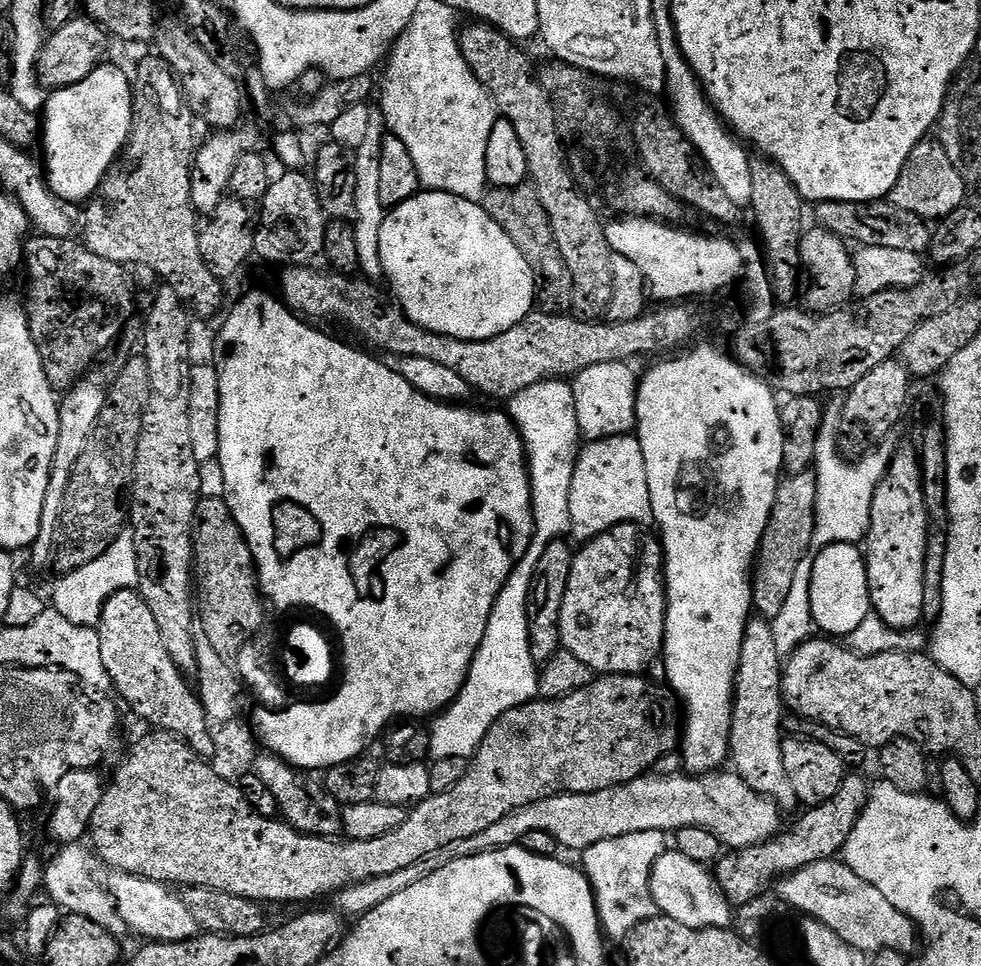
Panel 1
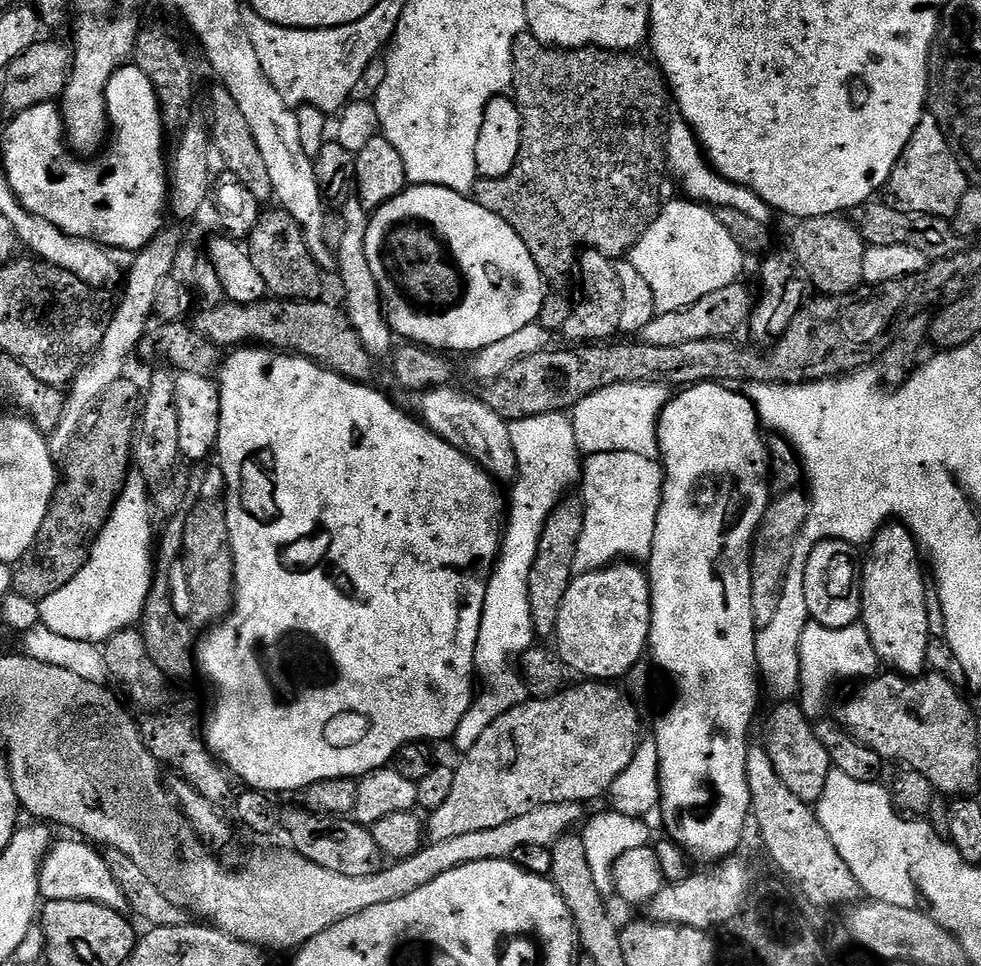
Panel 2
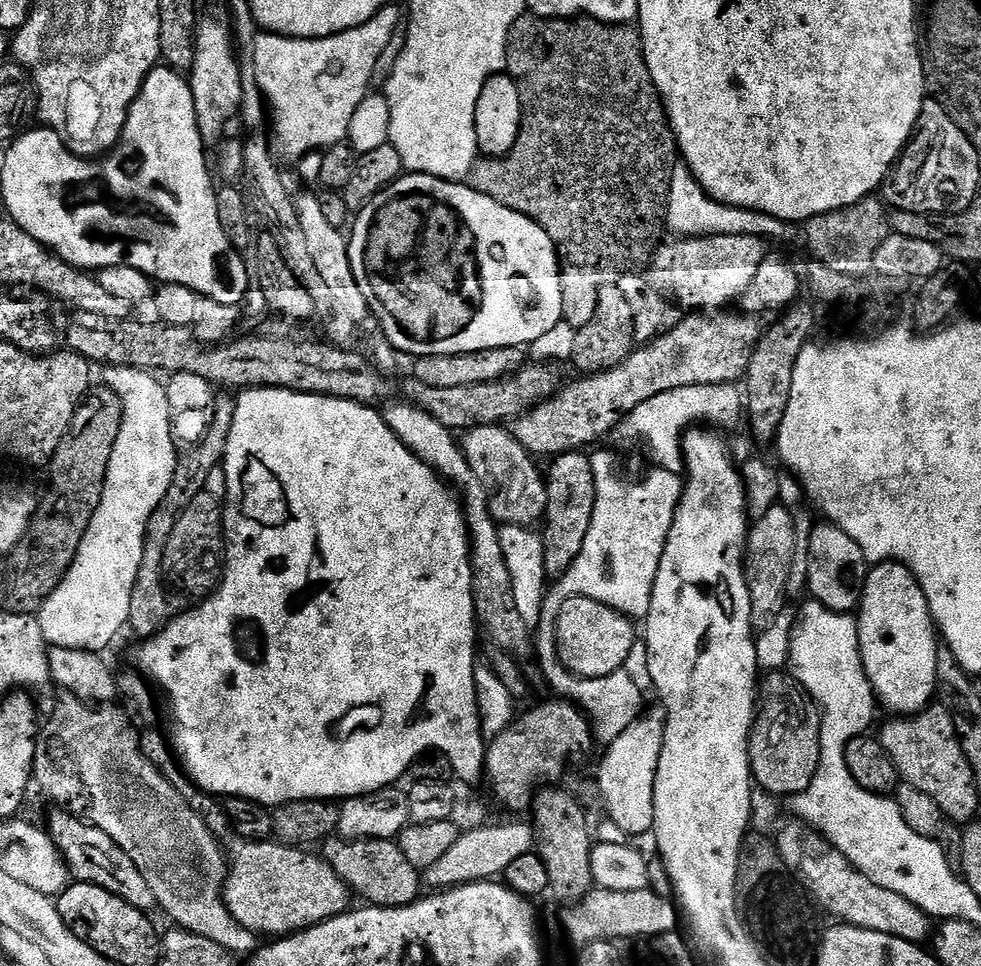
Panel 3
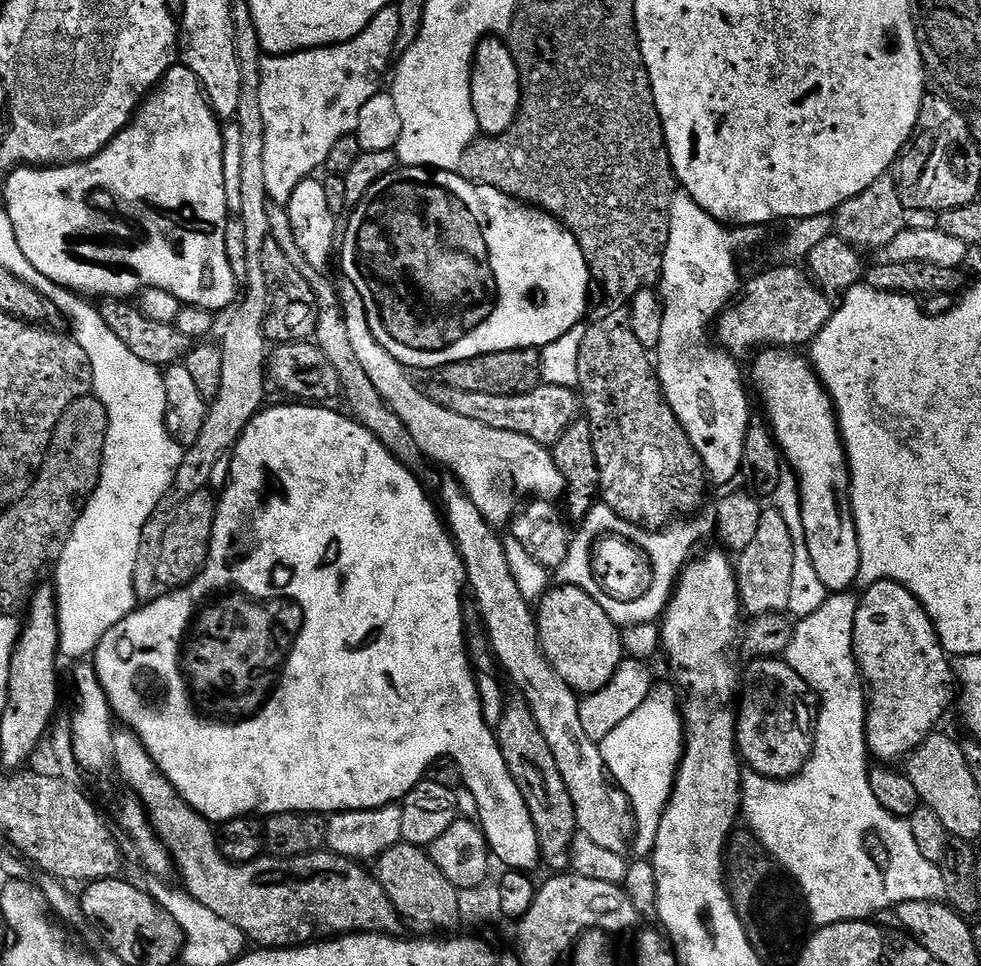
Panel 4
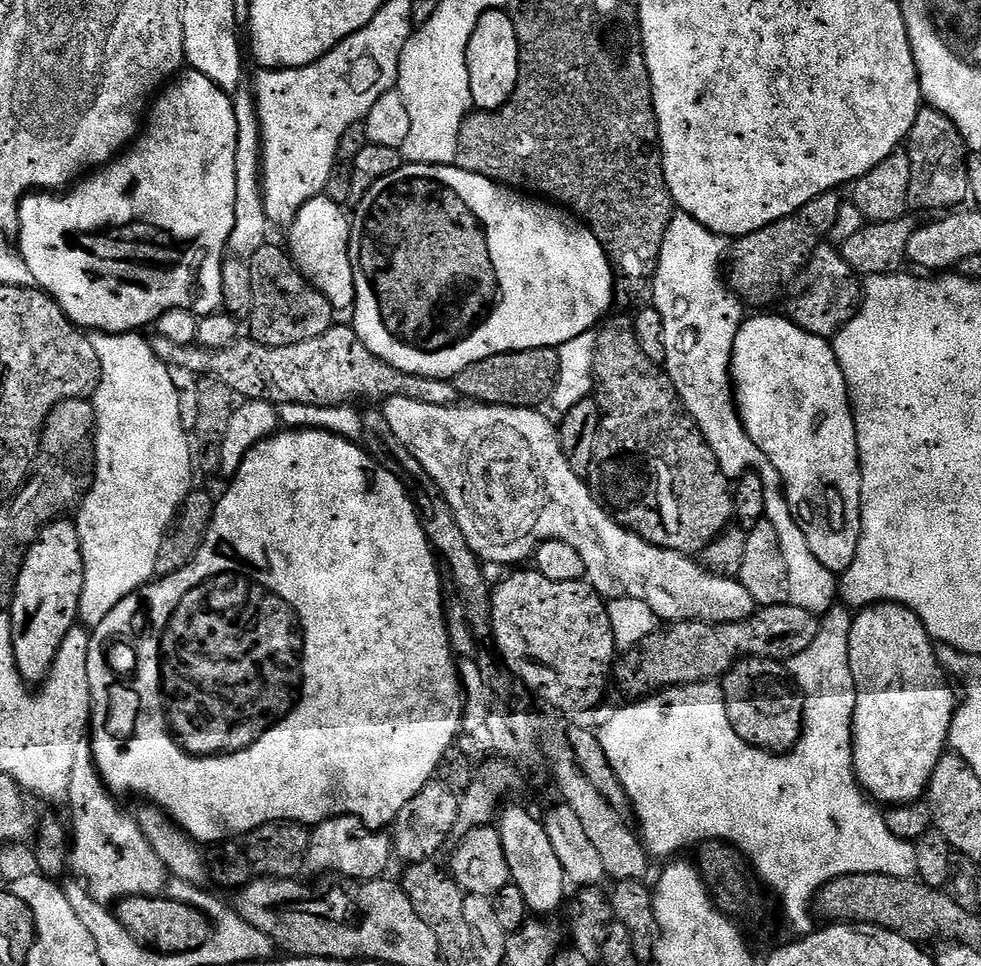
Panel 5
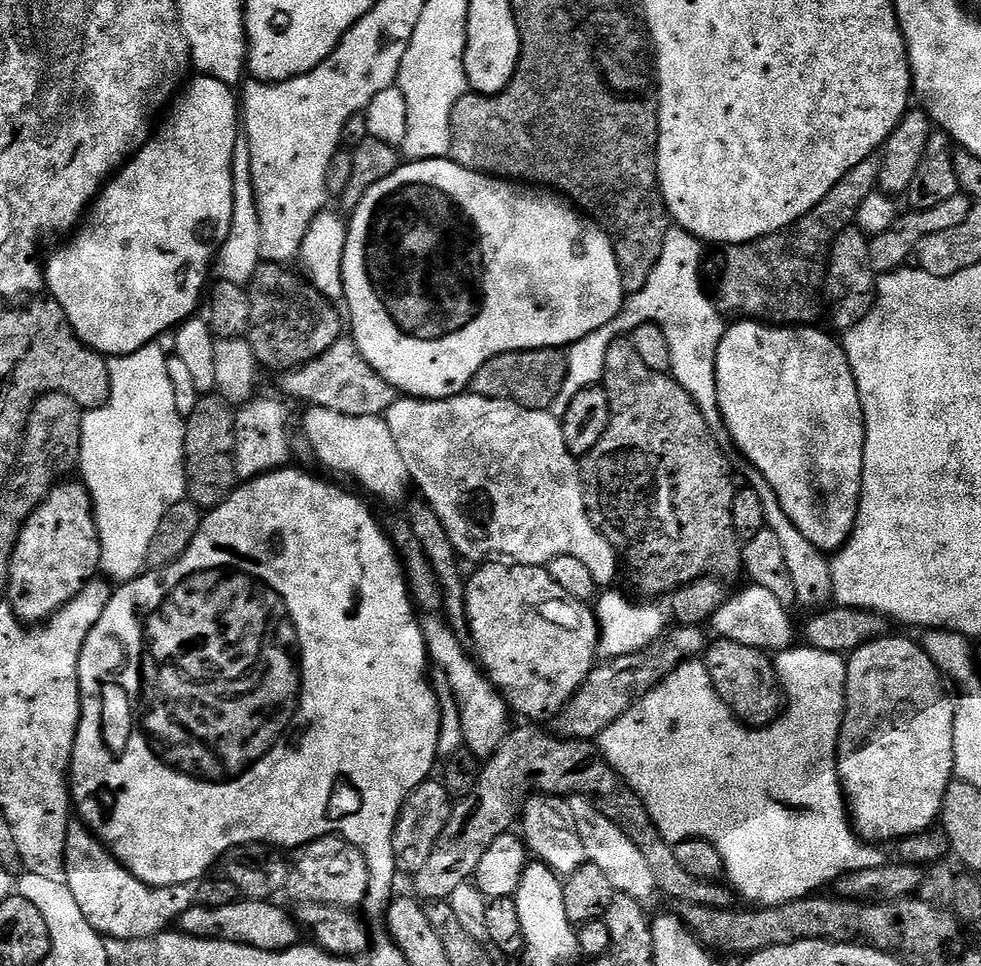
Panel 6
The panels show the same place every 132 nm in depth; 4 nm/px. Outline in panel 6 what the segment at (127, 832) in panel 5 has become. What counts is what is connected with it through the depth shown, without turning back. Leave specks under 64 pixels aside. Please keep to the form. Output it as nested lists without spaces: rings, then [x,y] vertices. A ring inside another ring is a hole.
[[[82,822],[68,825],[64,861],[64,883],[68,885],[70,894],[74,894],[82,914],[86,914],[86,922],[90,922],[96,932],[111,940],[150,938],[160,932],[167,932],[186,910],[197,903],[197,889],[193,885],[152,888],[142,883],[132,871],[125,868],[111,848]]]

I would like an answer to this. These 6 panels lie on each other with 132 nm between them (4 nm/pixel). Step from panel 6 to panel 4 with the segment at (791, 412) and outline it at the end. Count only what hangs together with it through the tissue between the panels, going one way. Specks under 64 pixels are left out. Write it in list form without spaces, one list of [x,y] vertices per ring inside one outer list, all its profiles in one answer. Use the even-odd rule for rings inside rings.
[[[766,348],[766,349],[763,349],[763,351],[761,351],[759,353],[759,355],[757,355],[755,357],[755,359],[757,358],[757,360],[754,361],[752,364],[752,376],[751,376],[751,372],[750,372],[750,380],[751,380],[751,383],[752,383],[752,380],[754,383],[756,383],[756,388],[758,391],[760,391],[760,400],[762,403],[764,403],[765,414],[763,413],[763,415],[766,417],[766,423],[767,423],[768,427],[771,428],[771,430],[772,430],[772,437],[774,437],[774,439],[776,439],[776,447],[780,449],[783,459],[786,461],[787,467],[789,464],[789,466],[792,467],[794,471],[796,471],[796,473],[794,473],[794,476],[800,485],[800,505],[802,506],[802,526],[806,530],[806,546],[807,546],[807,548],[810,549],[810,558],[814,562],[814,571],[817,572],[818,578],[822,578],[822,586],[826,586],[828,588],[829,593],[832,593],[832,594],[847,593],[849,591],[849,589],[852,588],[852,587],[850,587],[851,584],[855,585],[857,583],[857,580],[858,580],[858,577],[860,574],[860,551],[858,550],[858,534],[856,533],[856,524],[854,521],[852,521],[851,511],[849,511],[849,509],[847,507],[845,507],[845,505],[843,508],[843,506],[840,505],[839,498],[836,497],[836,488],[847,489],[850,484],[850,481],[848,478],[848,455],[844,453],[844,440],[843,440],[843,438],[840,437],[840,423],[837,422],[837,420],[836,420],[836,409],[832,407],[832,399],[830,398],[830,394],[824,388],[824,384],[822,381],[820,381],[820,377],[817,376],[815,368],[812,367],[811,363],[809,363],[809,361],[807,359],[805,359],[805,357],[803,360],[803,358],[800,357],[798,353],[799,353],[799,351],[789,350],[786,348]]]

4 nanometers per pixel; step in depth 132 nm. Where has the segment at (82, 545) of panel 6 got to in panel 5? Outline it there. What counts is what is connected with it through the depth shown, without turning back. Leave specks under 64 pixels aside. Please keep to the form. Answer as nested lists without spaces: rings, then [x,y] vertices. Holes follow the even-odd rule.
[[[68,518],[54,520],[29,546],[12,592],[12,653],[16,669],[26,682],[47,680],[66,634],[77,627],[83,589],[84,563],[76,525]]]

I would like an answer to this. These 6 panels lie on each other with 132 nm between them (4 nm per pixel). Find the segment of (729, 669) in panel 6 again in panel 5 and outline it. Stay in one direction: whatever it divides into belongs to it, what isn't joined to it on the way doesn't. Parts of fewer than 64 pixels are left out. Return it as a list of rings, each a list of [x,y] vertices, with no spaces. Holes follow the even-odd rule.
[[[753,656],[739,660],[722,677],[726,714],[734,734],[764,752],[783,754],[792,751],[803,729],[803,698],[787,667],[779,660]]]

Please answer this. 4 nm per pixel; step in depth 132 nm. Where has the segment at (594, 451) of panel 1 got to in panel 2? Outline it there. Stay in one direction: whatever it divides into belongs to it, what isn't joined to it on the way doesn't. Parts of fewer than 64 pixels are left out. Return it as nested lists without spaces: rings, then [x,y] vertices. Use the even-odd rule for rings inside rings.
[[[594,452],[583,461],[584,529],[578,542],[577,573],[598,572],[623,560],[644,562],[651,556],[660,501],[664,499],[664,470],[644,455],[648,454]]]

